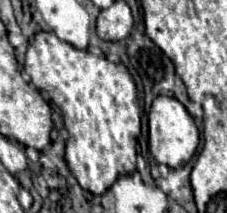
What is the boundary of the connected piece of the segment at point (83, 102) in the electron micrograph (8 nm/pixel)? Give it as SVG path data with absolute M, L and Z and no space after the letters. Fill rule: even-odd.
M39 31L25 53L25 73L31 77L31 83L49 93L49 99L57 103L63 111L65 129L69 131L67 147L65 147L65 161L79 181L79 185L95 195L103 195L115 179L123 173L135 171L135 157L137 157L137 137L141 135L141 105L137 95L137 85L133 75L123 63L113 63L103 55L93 51L83 51L67 41L61 41L51 31Z

